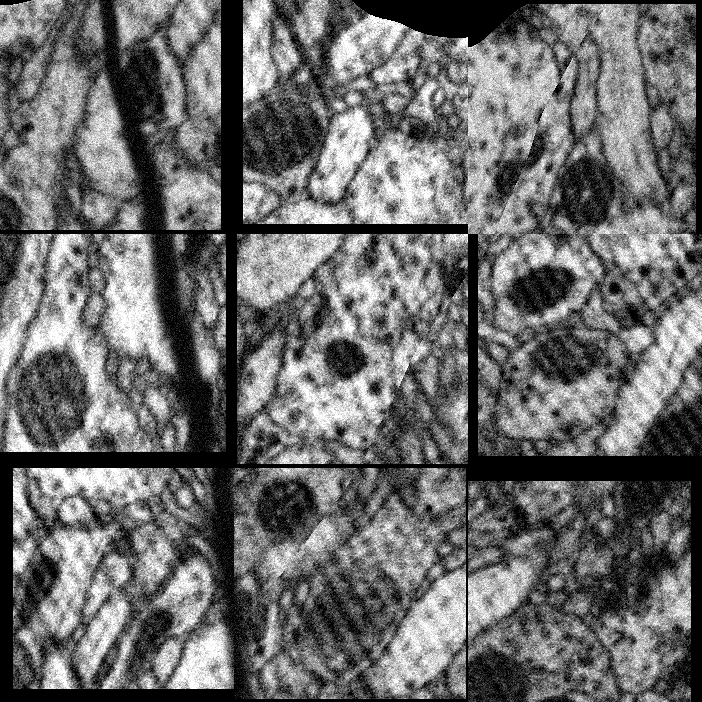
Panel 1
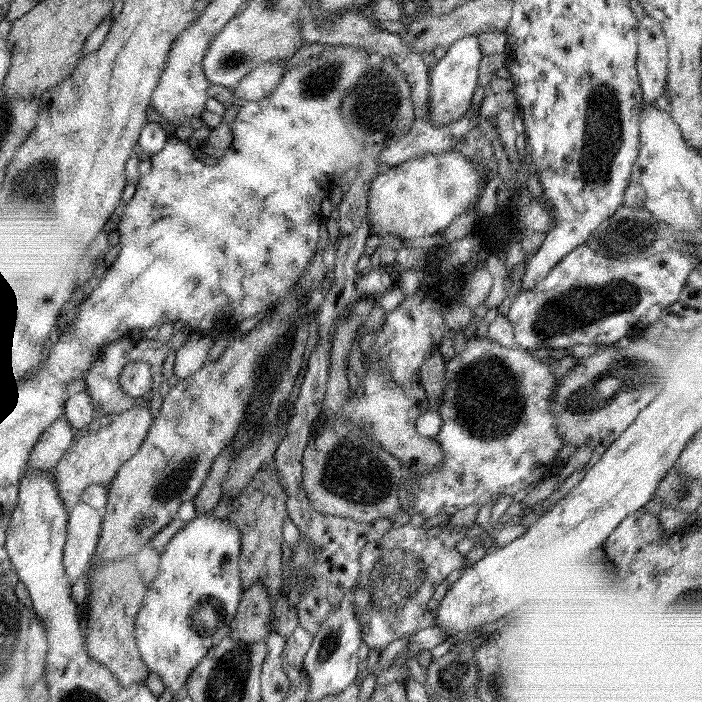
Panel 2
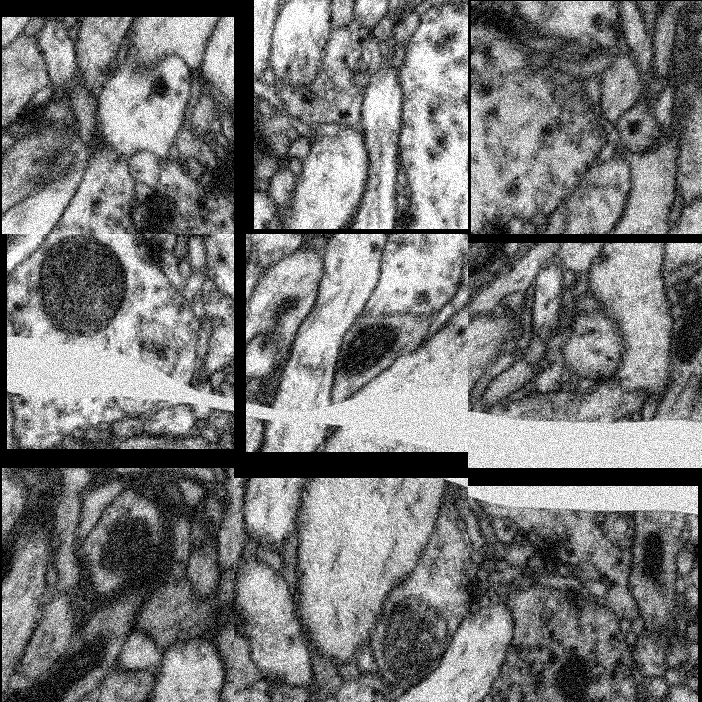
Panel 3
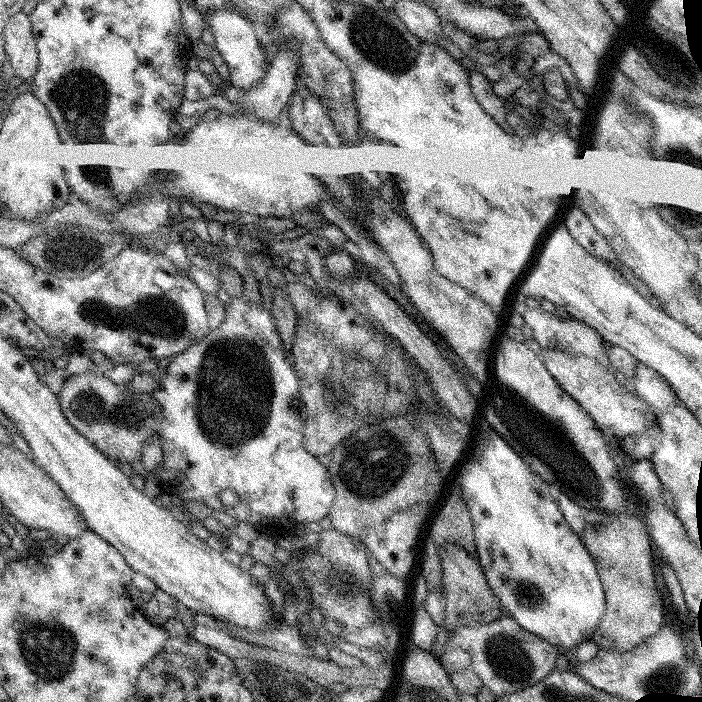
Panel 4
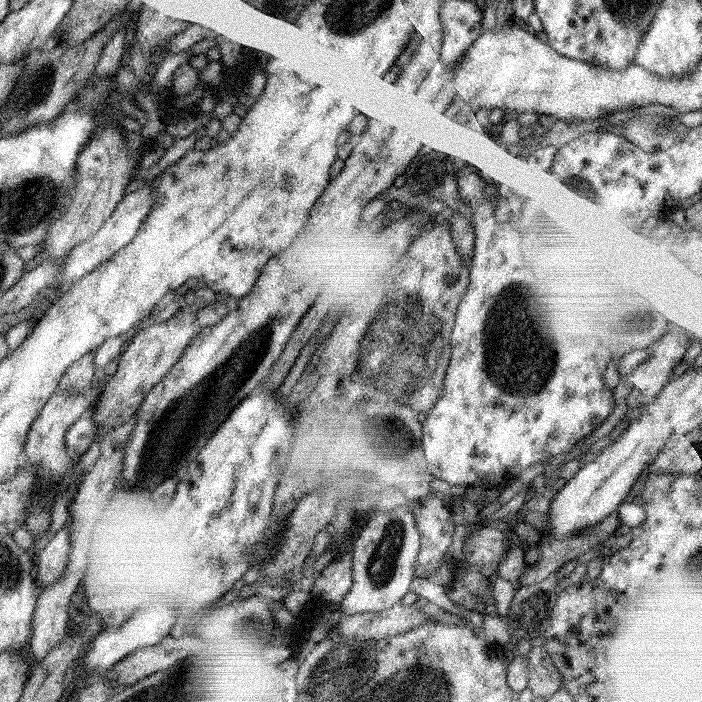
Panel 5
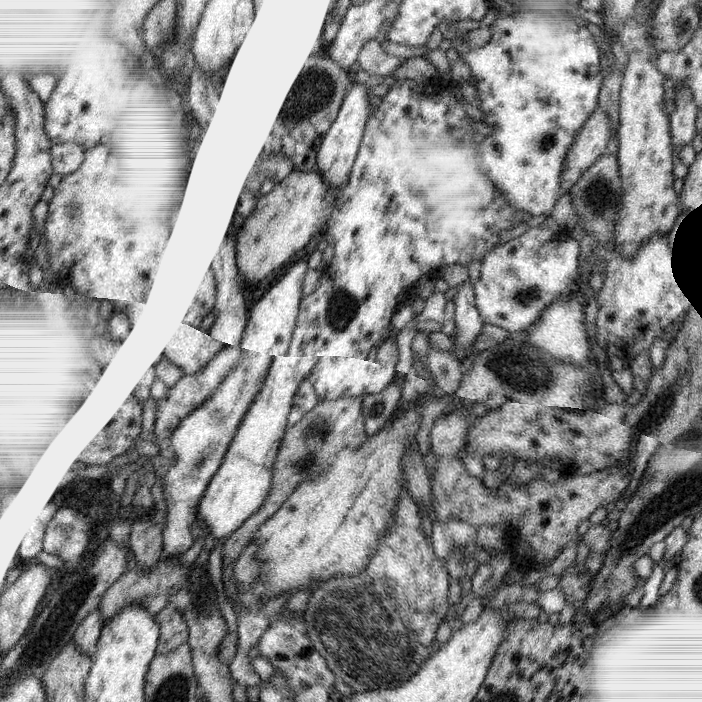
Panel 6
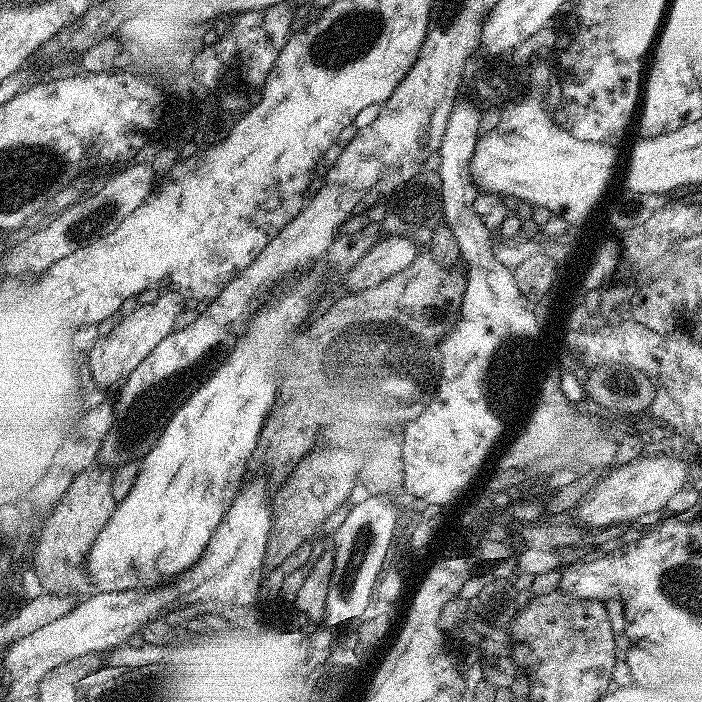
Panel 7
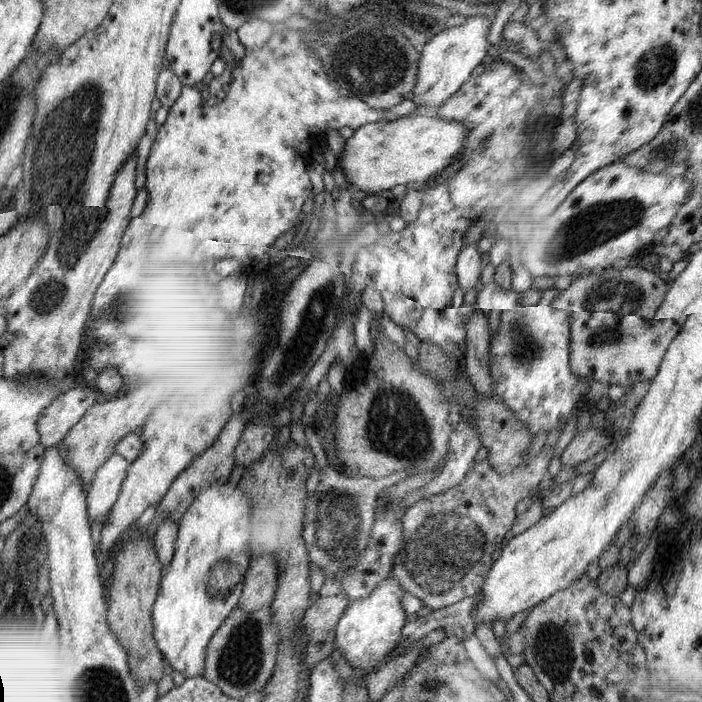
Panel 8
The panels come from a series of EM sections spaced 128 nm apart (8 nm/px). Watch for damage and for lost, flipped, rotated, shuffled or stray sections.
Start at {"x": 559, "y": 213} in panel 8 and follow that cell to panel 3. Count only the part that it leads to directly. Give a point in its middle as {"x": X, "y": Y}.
{"x": 597, "y": 205}

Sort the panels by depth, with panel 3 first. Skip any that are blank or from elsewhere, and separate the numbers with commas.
3, 6, 1, 8, 2, 4, 5, 7

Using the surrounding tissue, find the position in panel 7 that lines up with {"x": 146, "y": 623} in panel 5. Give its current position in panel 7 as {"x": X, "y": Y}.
{"x": 95, "y": 624}

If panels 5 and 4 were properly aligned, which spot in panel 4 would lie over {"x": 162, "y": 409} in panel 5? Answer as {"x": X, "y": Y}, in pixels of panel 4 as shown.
{"x": 563, "y": 414}

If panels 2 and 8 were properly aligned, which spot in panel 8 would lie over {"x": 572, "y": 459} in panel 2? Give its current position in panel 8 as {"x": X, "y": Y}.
{"x": 611, "y": 391}

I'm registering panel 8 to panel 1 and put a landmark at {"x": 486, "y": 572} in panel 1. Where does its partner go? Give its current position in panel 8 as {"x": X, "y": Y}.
{"x": 566, "y": 522}

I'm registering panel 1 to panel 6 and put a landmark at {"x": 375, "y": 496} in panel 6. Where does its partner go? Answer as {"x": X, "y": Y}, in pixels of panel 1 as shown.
{"x": 373, "y": 508}

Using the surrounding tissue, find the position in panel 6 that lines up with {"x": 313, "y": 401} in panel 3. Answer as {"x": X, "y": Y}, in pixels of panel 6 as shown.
{"x": 263, "y": 476}

